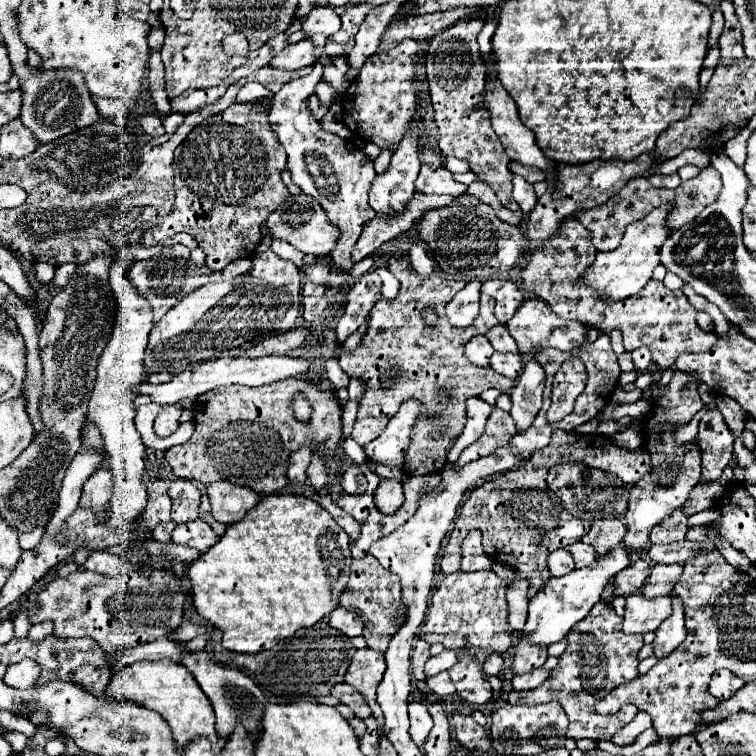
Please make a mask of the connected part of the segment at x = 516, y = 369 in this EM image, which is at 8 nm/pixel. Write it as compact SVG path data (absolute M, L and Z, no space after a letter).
M494 353L490 357L490 365L494 367L494 371L510 379L516 379L520 375L522 363L524 363L524 357L520 353Z

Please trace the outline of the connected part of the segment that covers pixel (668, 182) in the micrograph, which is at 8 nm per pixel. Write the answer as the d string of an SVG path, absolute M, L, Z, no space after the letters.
M676 173L674 175L652 175L648 181L654 187L666 187L666 189L672 189L672 187L680 185L680 177Z

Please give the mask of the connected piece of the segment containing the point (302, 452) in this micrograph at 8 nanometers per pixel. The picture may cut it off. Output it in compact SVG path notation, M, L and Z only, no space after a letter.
M302 447L298 449L288 463L288 479L292 483L304 483L306 481L306 469L312 461L312 449L310 447Z

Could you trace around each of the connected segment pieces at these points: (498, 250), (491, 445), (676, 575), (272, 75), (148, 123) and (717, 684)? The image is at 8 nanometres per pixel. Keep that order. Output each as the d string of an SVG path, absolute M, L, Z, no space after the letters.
M462 195L454 203L426 211L414 227L414 239L428 243L438 267L450 279L462 281L486 281L518 265L518 259L526 253L526 237L518 227L500 221L494 209L476 201L472 195Z
M492 409L488 423L486 423L486 431L482 433L482 437L472 443L470 447L466 447L462 451L462 459L454 463L454 467L462 467L470 461L476 461L484 455L494 453L498 447L504 447L512 437L516 435L516 425L510 417L510 413L502 411L502 409Z
M672 563L672 565L654 565L650 571L650 577L646 579L646 585L642 587L642 595L648 599L660 597L660 595L670 595L674 585L678 583L682 575L682 565Z
M266 65L266 67L258 69L254 75L250 75L248 79L250 79L250 81L260 81L270 93L278 93L282 85L290 83L290 79L308 75L310 71L312 71L312 67L302 69L302 71L280 71L280 69L272 69L270 65Z
M146 113L146 115L142 115L142 129L148 135L152 135L152 137L164 135L164 127L162 127L162 121L160 121L158 113Z
M722 669L722 671L716 671L716 673L712 675L712 681L710 681L710 685L708 685L708 691L710 691L710 695L714 695L718 701L724 701L724 699L730 699L742 685L744 685L742 679L738 679L732 671Z

